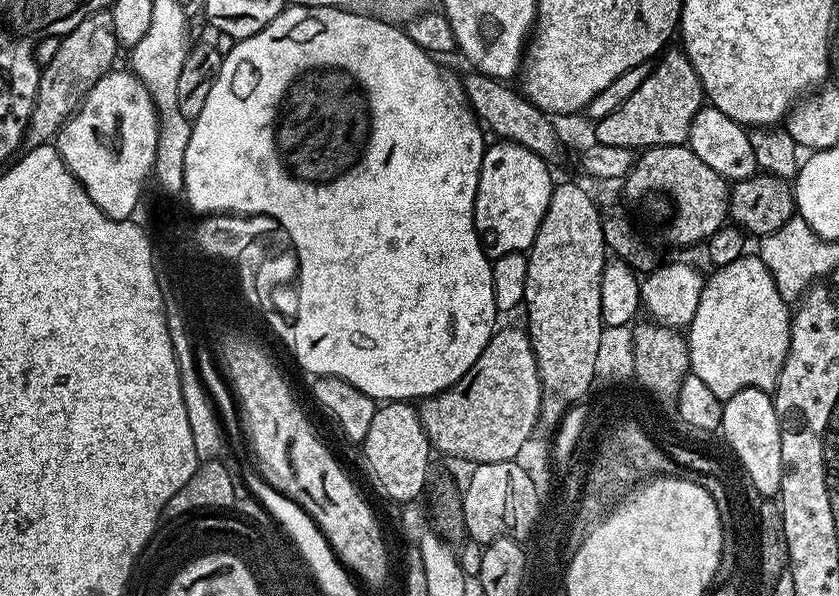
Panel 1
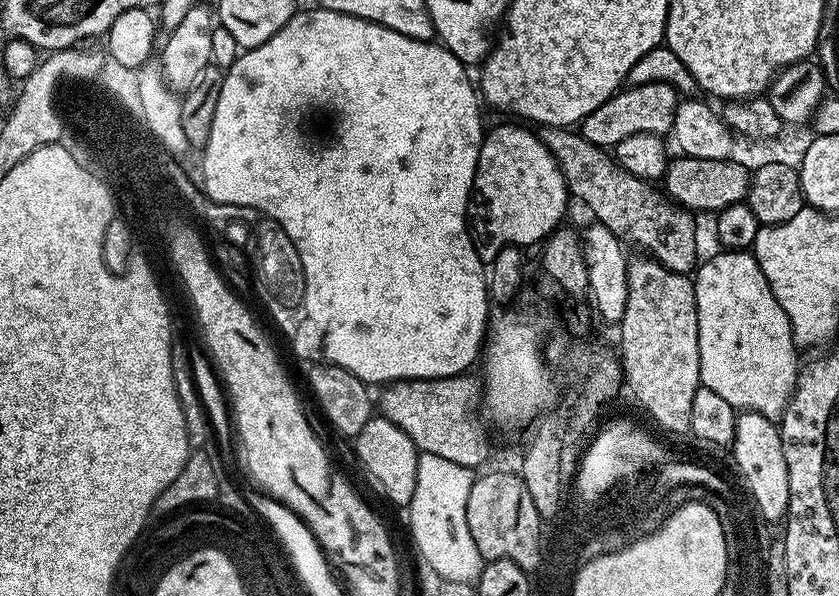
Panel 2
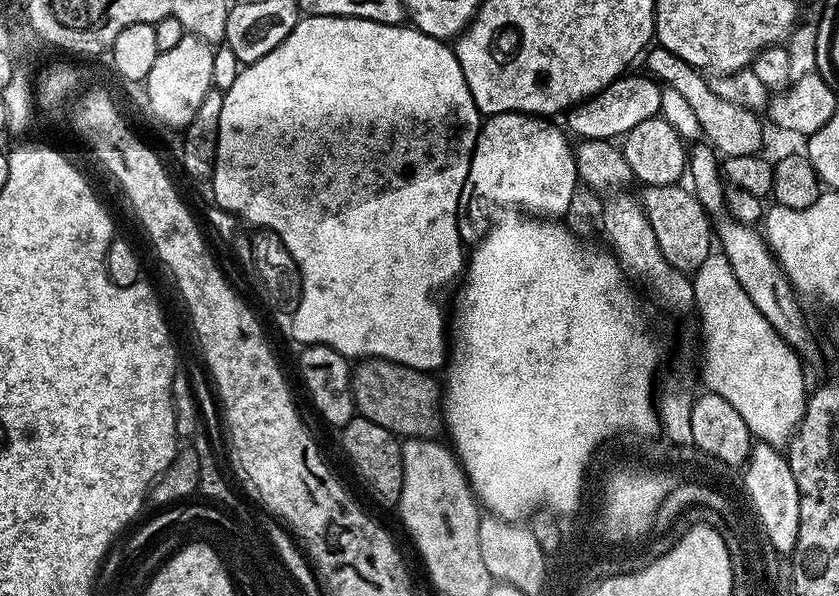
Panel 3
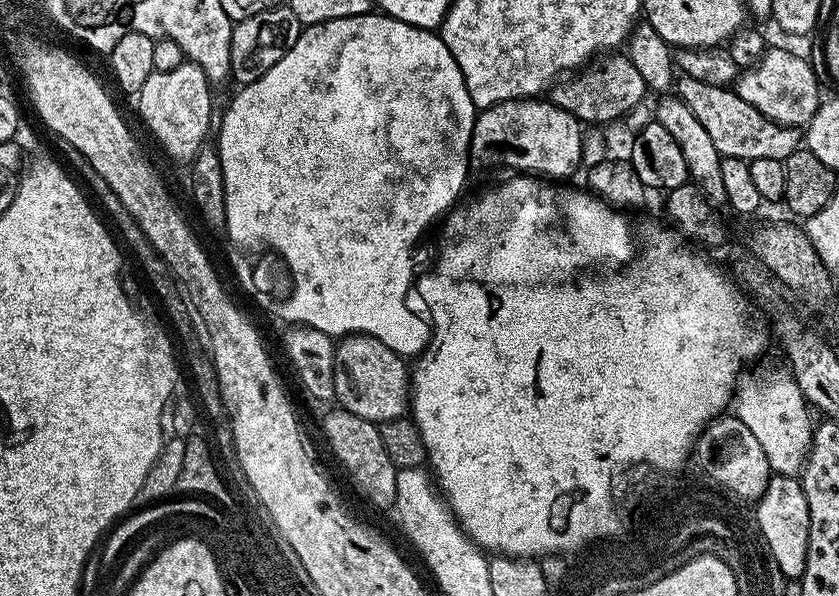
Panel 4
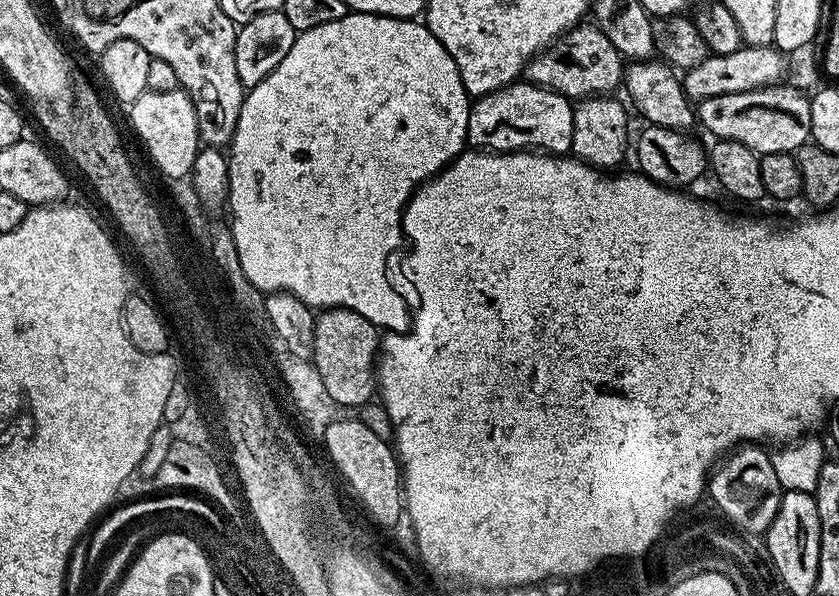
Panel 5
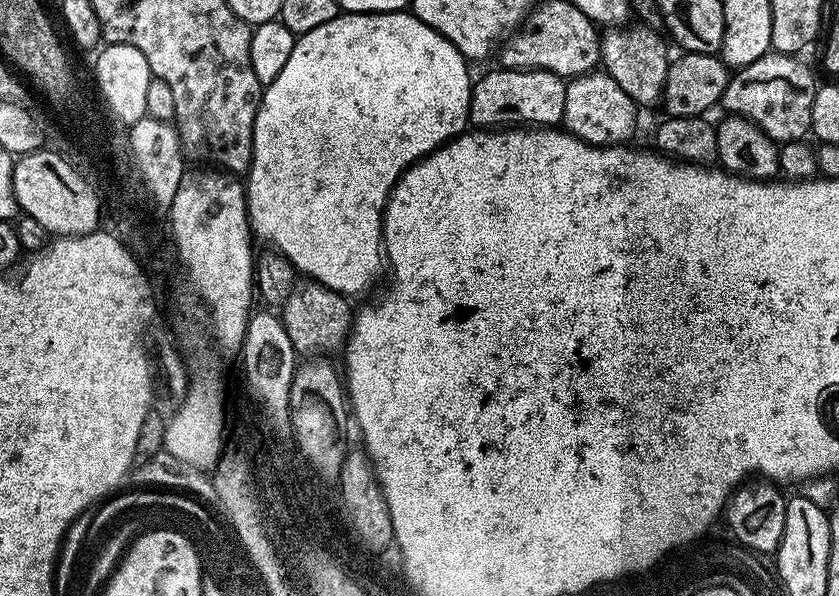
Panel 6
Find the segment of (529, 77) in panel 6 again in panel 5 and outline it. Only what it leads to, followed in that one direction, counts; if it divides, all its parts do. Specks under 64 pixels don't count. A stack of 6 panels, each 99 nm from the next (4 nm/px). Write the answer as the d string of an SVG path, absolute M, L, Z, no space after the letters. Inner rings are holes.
M513 82L505 88L499 88L493 92L479 97L470 107L470 118L468 119L468 138L473 145L483 146L485 149L493 152L519 152L521 150L543 150L548 154L568 154L572 152L572 139L574 138L574 104L569 97L562 95L560 92L554 92L551 88L543 88L541 84L531 82Z

